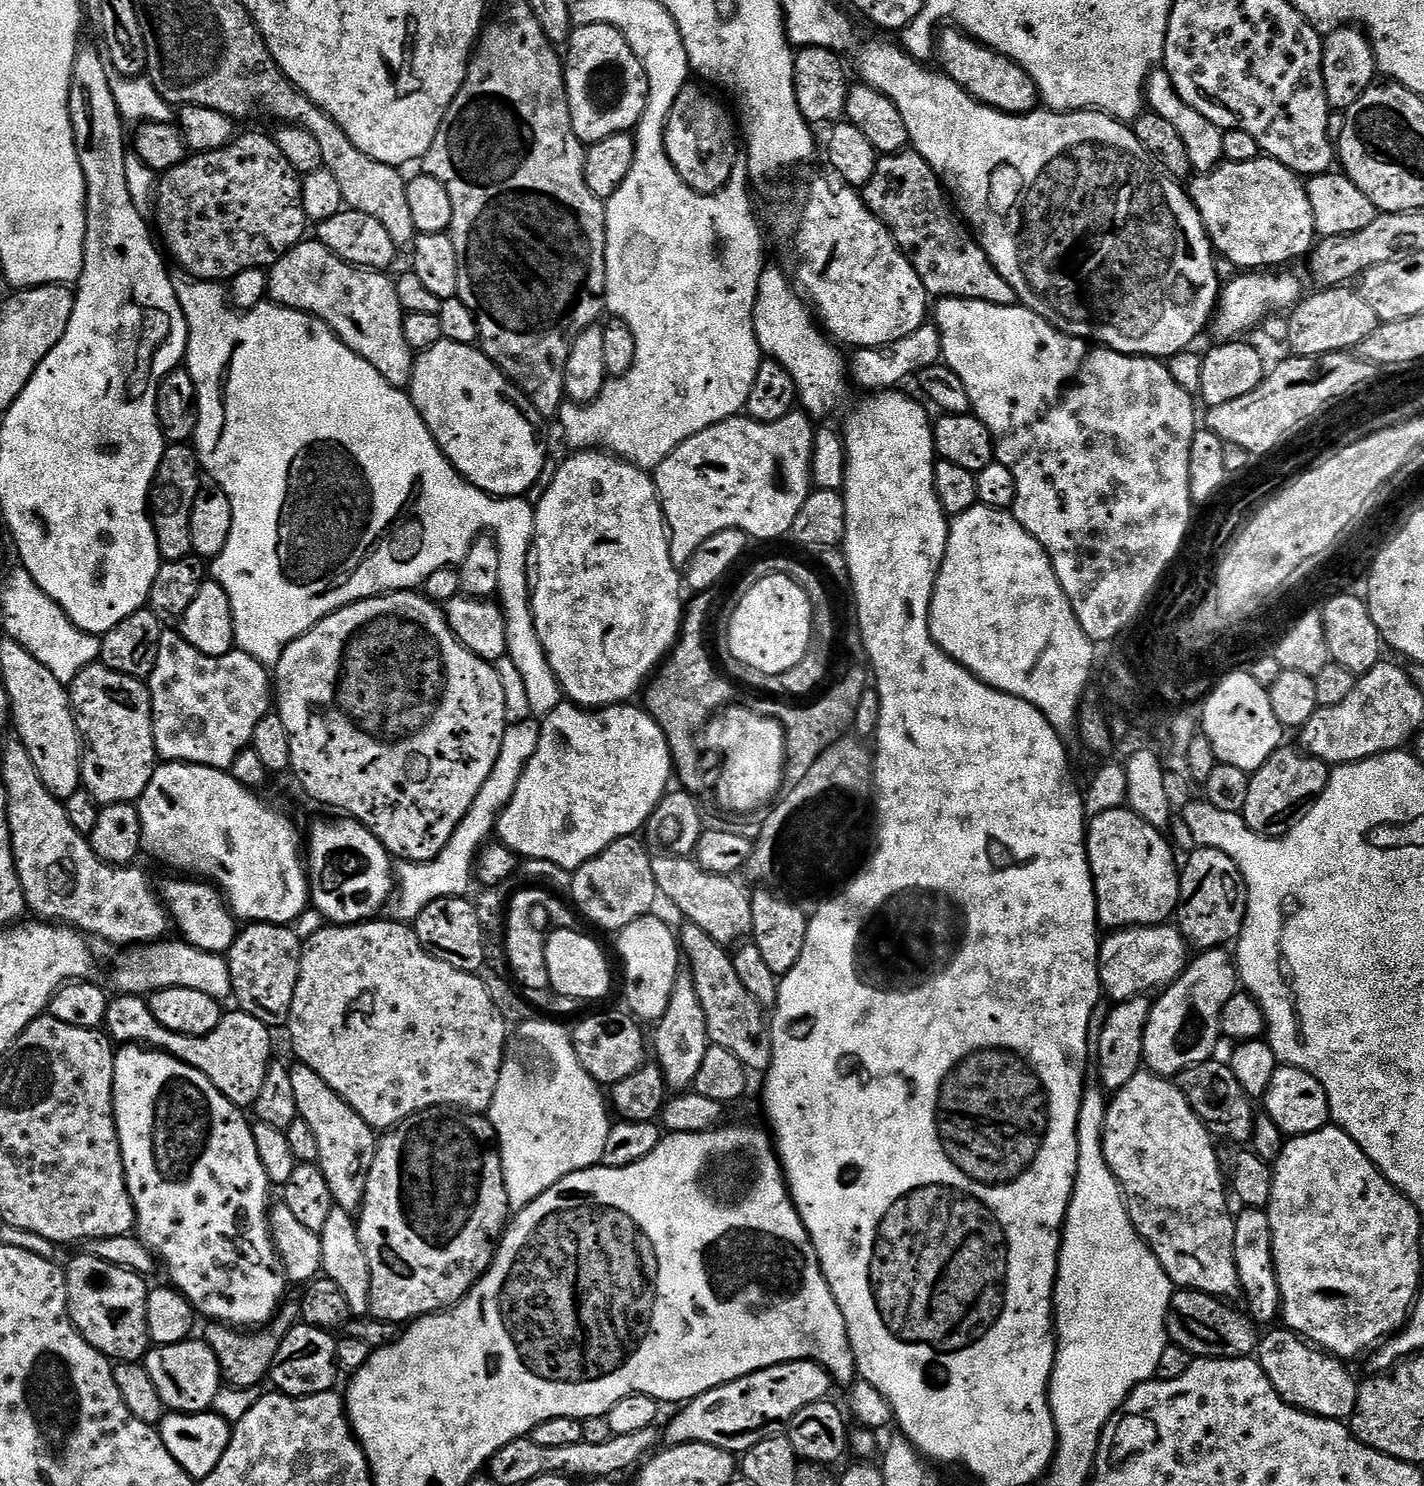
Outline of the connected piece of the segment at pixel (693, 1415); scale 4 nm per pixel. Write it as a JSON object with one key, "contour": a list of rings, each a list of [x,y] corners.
{"contour":[[[791,1360],[758,1370],[687,1401],[668,1424],[666,1440],[673,1444],[709,1444],[733,1454],[749,1452],[758,1442],[785,1435],[789,1422],[806,1406],[833,1394],[834,1377],[812,1360]]]}

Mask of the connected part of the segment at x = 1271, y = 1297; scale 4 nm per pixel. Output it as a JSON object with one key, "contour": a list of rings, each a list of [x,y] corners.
{"contour":[[[1244,1208],[1235,1217],[1234,1258],[1238,1266],[1238,1278],[1242,1300],[1248,1303],[1246,1312],[1257,1325],[1268,1324],[1281,1315],[1280,1287],[1276,1281],[1276,1267],[1272,1261],[1272,1231],[1270,1218],[1263,1208]]]}

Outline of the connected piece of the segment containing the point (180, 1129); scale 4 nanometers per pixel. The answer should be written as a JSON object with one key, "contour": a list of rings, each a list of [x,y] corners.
{"contour":[[[139,1044],[121,1047],[116,1052],[116,1071],[120,1074],[132,1072],[128,1076],[129,1092],[124,1082],[117,1083],[114,1089],[115,1096],[112,1109],[116,1111],[116,1123],[122,1126],[125,1133],[136,1132],[140,1128],[141,1136],[141,1140],[137,1144],[132,1140],[128,1140],[128,1138],[121,1139],[120,1142],[120,1149],[124,1155],[126,1182],[136,1211],[135,1235],[140,1237],[140,1241],[152,1251],[152,1255],[156,1257],[163,1267],[164,1264],[168,1267],[168,1276],[172,1279],[169,1280],[171,1287],[175,1288],[177,1292],[181,1292],[192,1303],[192,1307],[196,1309],[203,1319],[205,1316],[205,1321],[217,1324],[231,1324],[233,1328],[241,1330],[256,1330],[261,1326],[271,1324],[276,1319],[277,1312],[285,1303],[288,1288],[290,1289],[290,1281],[286,1273],[284,1273],[280,1256],[276,1253],[276,1247],[272,1241],[270,1205],[273,1203],[272,1192],[274,1192],[274,1188],[273,1185],[268,1183],[268,1175],[266,1174],[266,1168],[262,1166],[262,1158],[258,1158],[258,1146],[254,1146],[252,1124],[250,1120],[244,1117],[247,1115],[237,1108],[235,1104],[231,1104],[216,1089],[214,1082],[210,1082],[210,1078],[206,1078],[206,1074],[194,1070],[189,1064],[175,1060],[166,1052],[149,1050]]]}

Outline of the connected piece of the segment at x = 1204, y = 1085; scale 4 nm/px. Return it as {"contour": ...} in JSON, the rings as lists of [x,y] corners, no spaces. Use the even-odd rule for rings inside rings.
{"contour":[[[1213,1058],[1195,1064],[1180,1073],[1178,1083],[1194,1114],[1198,1114],[1200,1121],[1206,1125],[1217,1141],[1229,1140],[1232,1144],[1240,1144],[1236,1146],[1244,1146],[1251,1141],[1258,1113],[1252,1109],[1253,1097],[1248,1096],[1246,1090],[1242,1090],[1242,1082],[1234,1078],[1231,1063],[1224,1061],[1223,1064],[1220,1058]]]}

